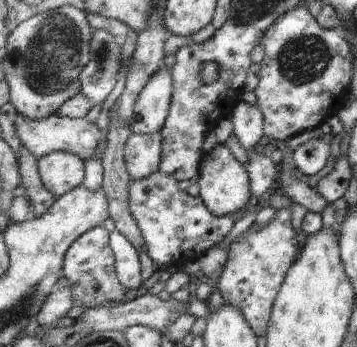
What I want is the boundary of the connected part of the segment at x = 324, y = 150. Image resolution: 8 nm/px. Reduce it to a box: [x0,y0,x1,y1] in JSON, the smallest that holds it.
[295,139,331,177]

